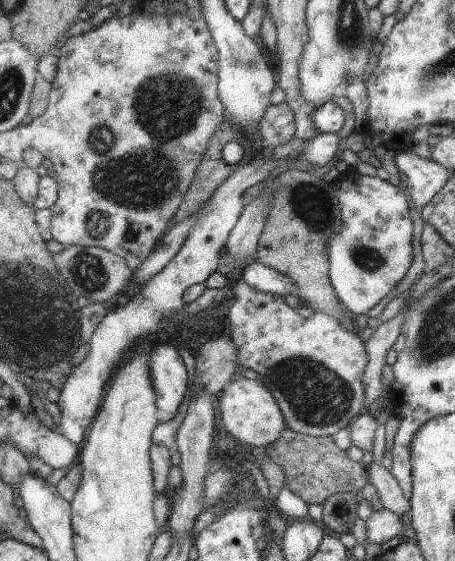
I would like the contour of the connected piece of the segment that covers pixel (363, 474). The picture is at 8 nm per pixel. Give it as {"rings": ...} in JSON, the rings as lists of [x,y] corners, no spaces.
{"rings":[[[287,427],[281,432],[281,439],[266,448],[266,453],[284,471],[285,485],[301,496],[307,505],[322,506],[329,496],[341,492],[361,495],[369,482],[367,467],[351,460],[349,454],[335,444],[333,437],[313,437]]]}

